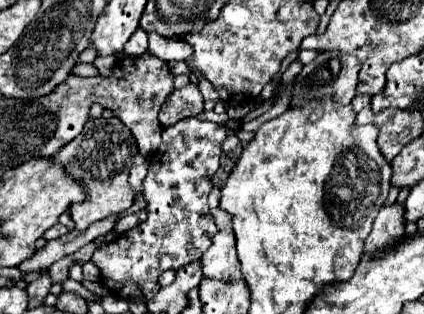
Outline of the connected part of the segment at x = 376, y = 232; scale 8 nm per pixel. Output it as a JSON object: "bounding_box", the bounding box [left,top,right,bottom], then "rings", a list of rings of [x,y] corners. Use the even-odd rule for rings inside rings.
{"bounding_box":[364,203,404,253],"rings":[[[402,203],[386,205],[374,219],[374,227],[364,243],[364,251],[366,253],[384,251],[392,247],[392,243],[398,243],[402,237],[404,237],[404,205]]]}

